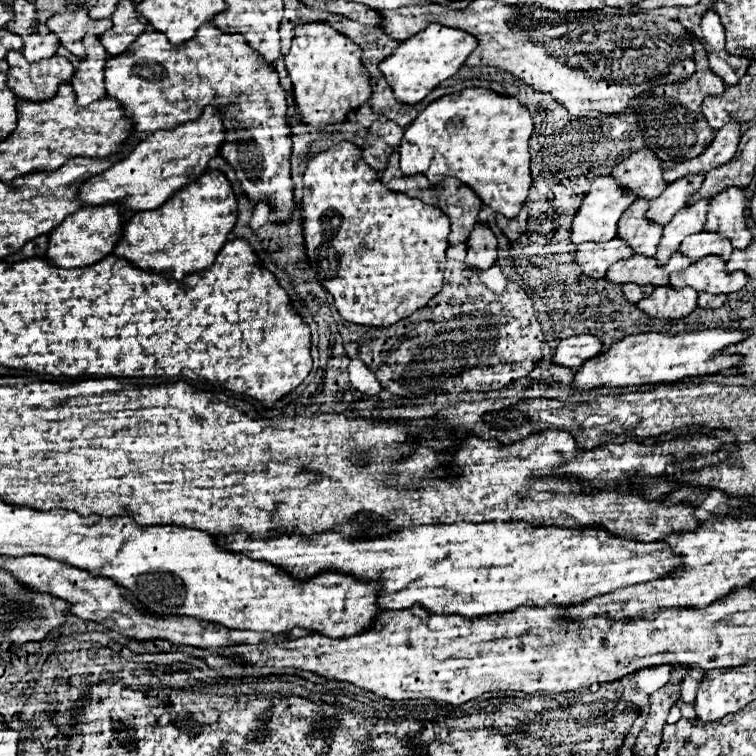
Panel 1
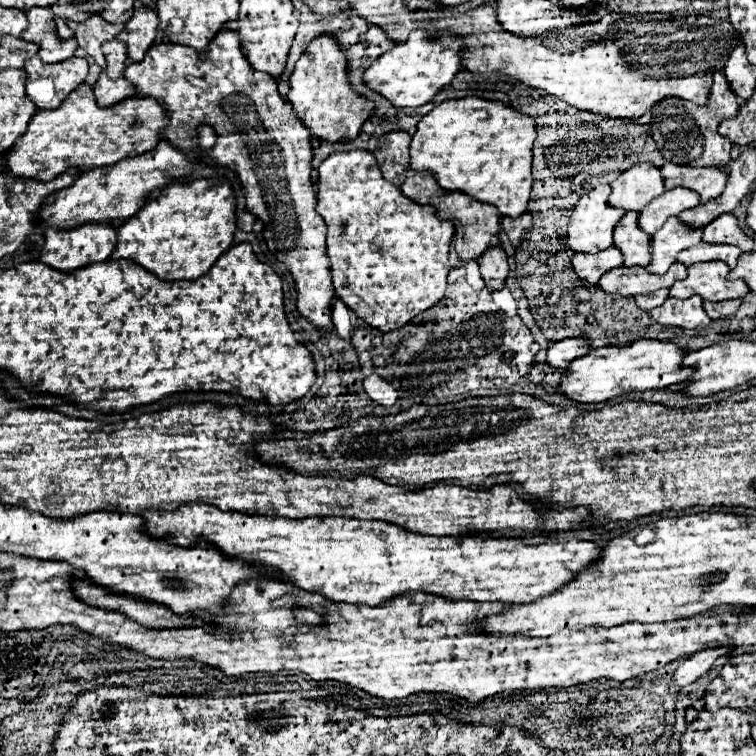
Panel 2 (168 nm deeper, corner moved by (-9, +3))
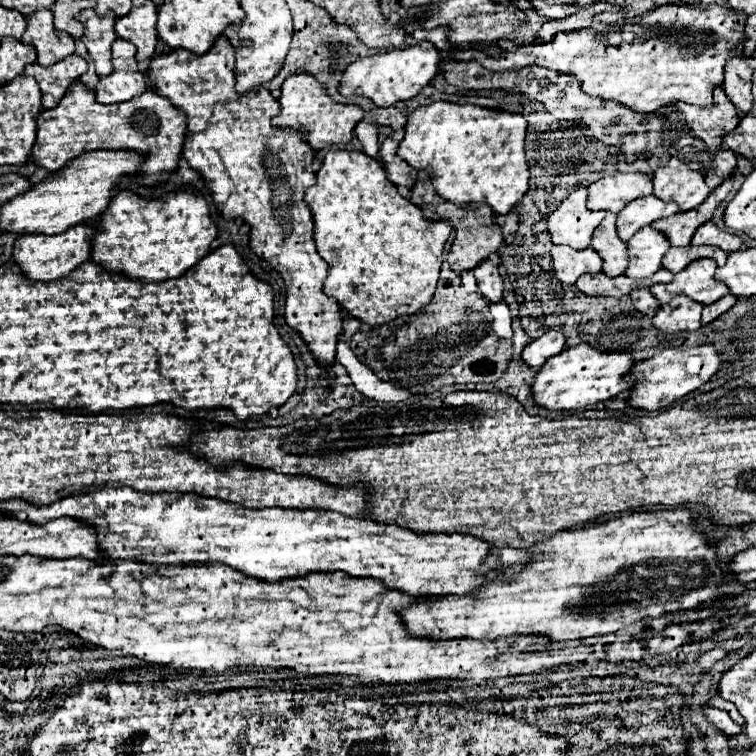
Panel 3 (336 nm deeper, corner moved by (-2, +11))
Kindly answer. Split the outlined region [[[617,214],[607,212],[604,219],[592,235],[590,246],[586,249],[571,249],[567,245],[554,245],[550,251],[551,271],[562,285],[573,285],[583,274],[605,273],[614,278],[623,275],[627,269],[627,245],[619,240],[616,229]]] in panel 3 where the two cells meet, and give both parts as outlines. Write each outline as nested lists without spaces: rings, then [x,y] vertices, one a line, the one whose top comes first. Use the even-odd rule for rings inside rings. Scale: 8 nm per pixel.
[[[607,212],[589,246],[602,259],[602,272],[611,278],[623,275],[627,269],[627,245],[618,238],[616,221],[617,214]]]
[[[554,245],[550,251],[551,271],[562,285],[573,285],[583,274],[602,272],[602,259],[594,249],[571,249],[567,245]]]

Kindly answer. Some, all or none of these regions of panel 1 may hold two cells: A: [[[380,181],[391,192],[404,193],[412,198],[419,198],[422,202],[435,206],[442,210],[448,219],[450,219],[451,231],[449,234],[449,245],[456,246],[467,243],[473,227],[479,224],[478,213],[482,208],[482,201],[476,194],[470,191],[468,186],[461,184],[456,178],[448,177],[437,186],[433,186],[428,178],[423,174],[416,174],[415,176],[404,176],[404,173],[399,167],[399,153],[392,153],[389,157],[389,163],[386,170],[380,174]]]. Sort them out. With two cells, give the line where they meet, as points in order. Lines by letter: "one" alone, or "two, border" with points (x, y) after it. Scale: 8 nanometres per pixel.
A: one

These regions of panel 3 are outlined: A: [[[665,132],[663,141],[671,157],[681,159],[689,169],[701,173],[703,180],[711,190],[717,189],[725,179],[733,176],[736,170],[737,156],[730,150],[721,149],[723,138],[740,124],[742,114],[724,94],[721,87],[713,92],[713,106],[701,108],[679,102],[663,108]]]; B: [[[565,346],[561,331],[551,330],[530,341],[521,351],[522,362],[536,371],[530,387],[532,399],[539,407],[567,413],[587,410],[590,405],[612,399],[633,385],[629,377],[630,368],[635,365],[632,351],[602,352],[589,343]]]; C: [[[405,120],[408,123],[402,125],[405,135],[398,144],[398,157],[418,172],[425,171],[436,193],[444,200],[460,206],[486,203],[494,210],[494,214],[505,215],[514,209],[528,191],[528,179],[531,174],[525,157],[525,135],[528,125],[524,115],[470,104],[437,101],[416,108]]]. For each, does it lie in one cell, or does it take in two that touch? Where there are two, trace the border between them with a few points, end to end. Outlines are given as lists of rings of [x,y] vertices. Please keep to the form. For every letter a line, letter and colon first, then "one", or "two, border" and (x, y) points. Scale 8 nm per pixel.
A: one
B: two, border (565, 348), (553, 354), (536, 371)
C: one

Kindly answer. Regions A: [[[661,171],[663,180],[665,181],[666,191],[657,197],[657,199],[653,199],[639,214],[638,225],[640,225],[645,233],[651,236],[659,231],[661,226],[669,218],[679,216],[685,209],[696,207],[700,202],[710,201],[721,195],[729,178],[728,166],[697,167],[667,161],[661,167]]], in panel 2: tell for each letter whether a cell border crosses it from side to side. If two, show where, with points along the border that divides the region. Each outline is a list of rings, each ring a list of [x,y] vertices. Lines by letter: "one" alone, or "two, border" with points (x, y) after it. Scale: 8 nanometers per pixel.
A: two, border (666, 190), (674, 186), (685, 186), (691, 188), (697, 194), (700, 201)

